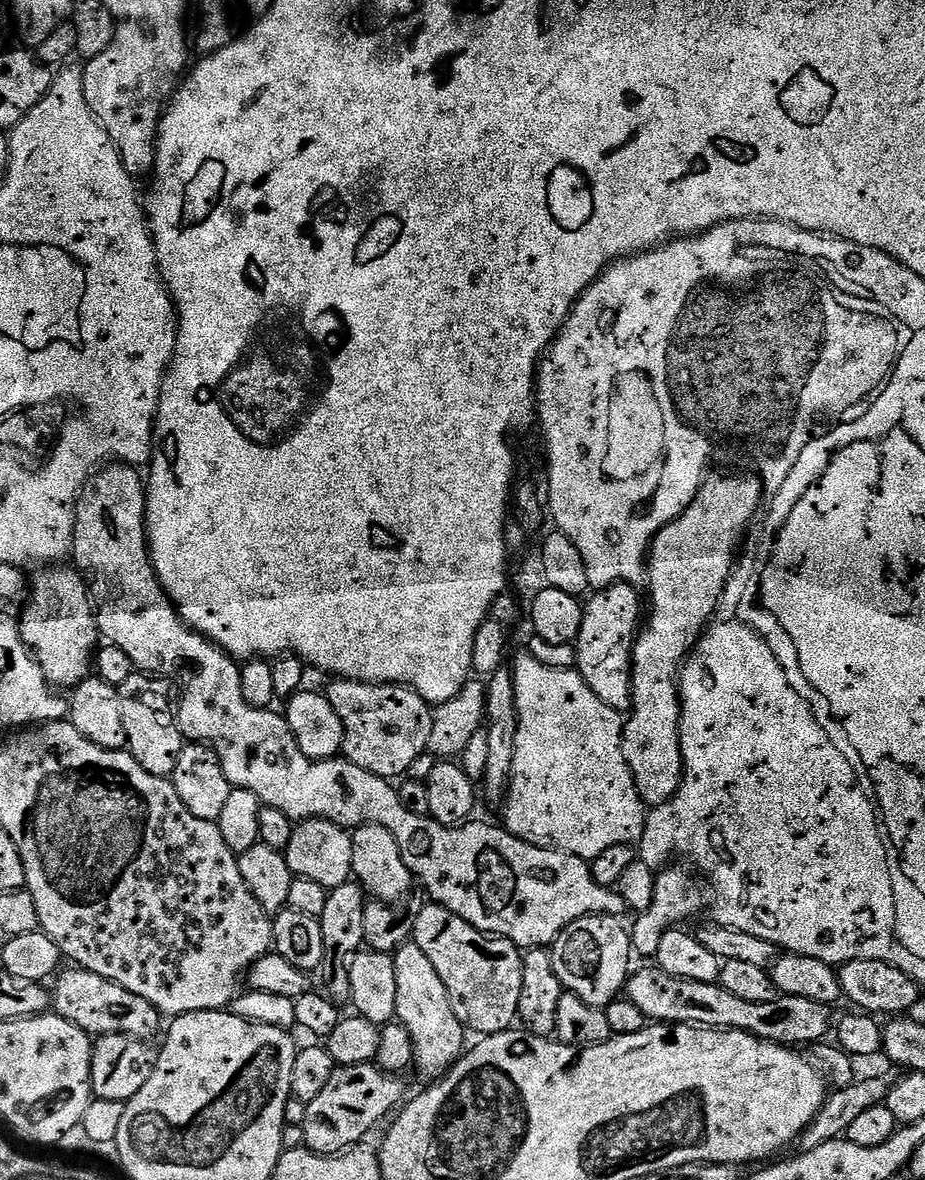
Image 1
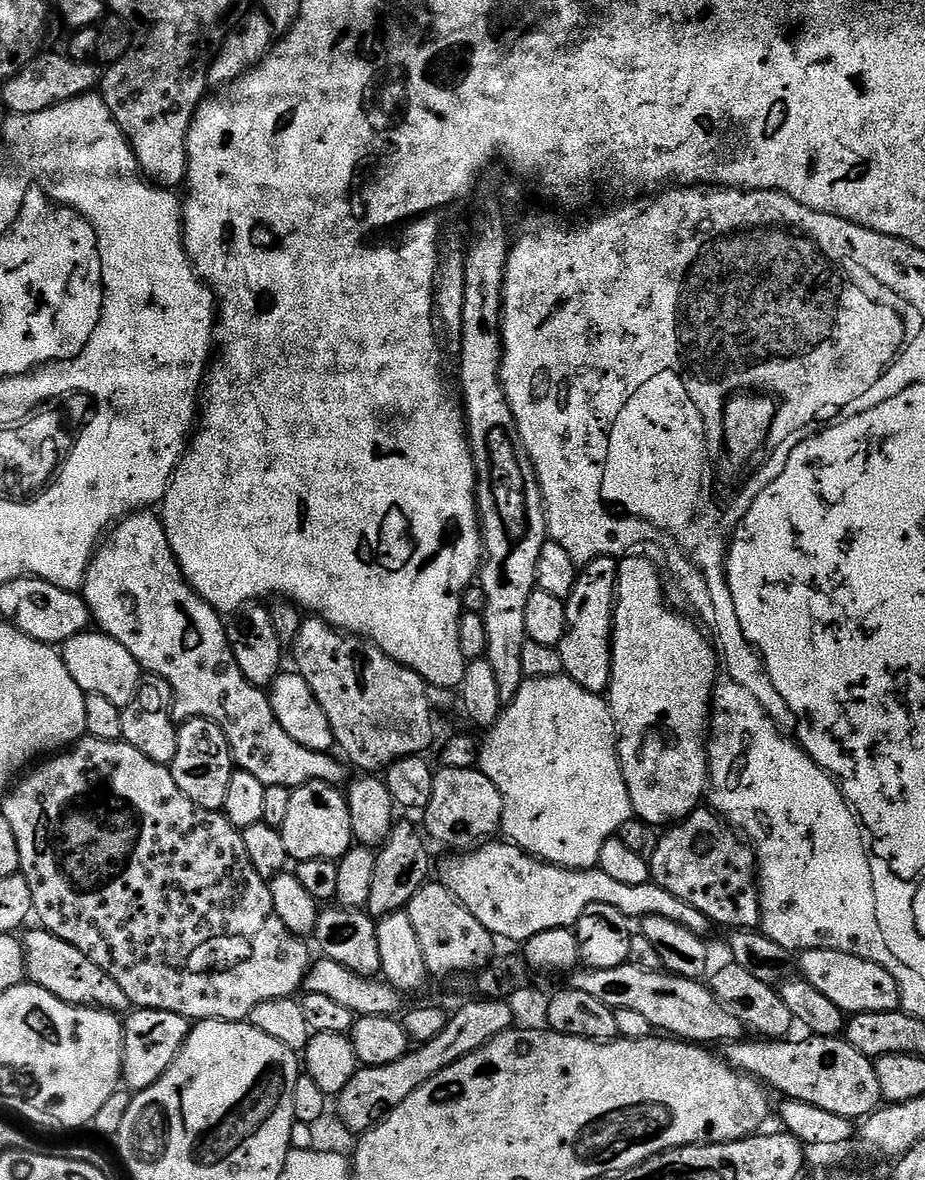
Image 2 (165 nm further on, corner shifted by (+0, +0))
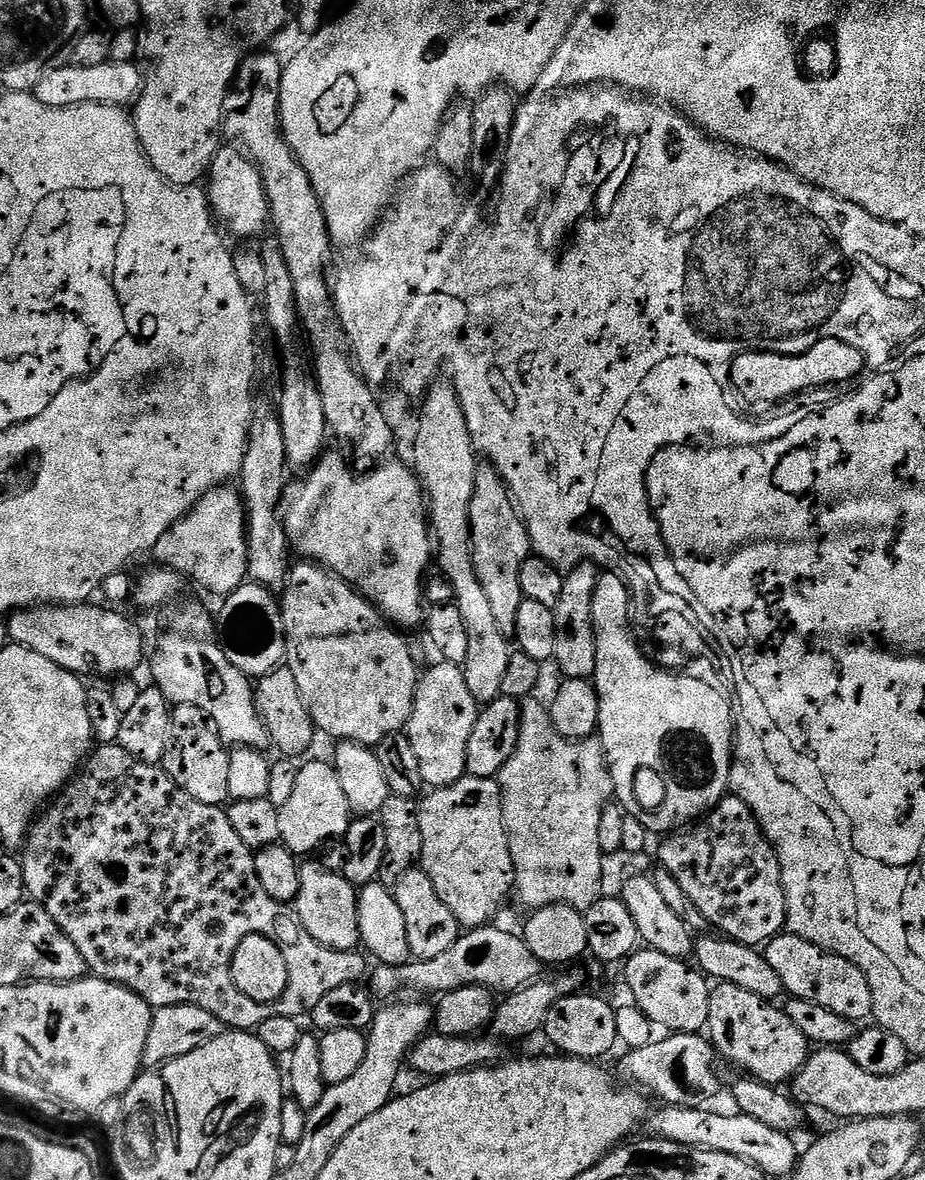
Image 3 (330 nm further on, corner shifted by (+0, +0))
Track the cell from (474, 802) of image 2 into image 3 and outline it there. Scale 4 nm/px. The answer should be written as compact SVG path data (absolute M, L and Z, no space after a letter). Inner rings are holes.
M465 774L450 786L431 789L419 801L419 806L422 826L419 867L434 882L438 898L458 918L461 929L491 925L516 887L499 779Z

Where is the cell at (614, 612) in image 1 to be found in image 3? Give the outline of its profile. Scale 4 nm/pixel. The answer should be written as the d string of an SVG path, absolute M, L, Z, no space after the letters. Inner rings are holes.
M583 563L567 573L562 586L562 598L558 598L556 613L556 641L554 664L560 667L561 677L569 680L591 681L596 675L598 646L594 634L594 590L600 581L601 569L593 563Z

